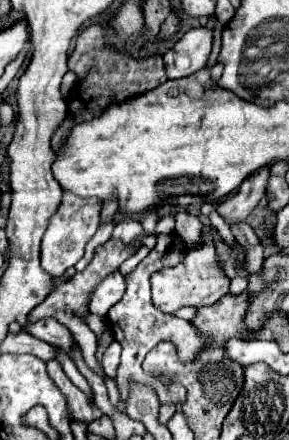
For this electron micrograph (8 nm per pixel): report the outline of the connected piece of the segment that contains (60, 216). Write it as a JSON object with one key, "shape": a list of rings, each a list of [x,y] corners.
{"shape":[[[67,192],[63,194],[61,206],[59,206],[57,214],[51,218],[51,224],[41,242],[41,266],[49,274],[59,278],[67,268],[71,268],[79,262],[79,258],[83,256],[85,244],[91,240],[91,236],[99,228],[99,212],[101,212],[99,200],[79,198],[79,196],[67,194]]]}

